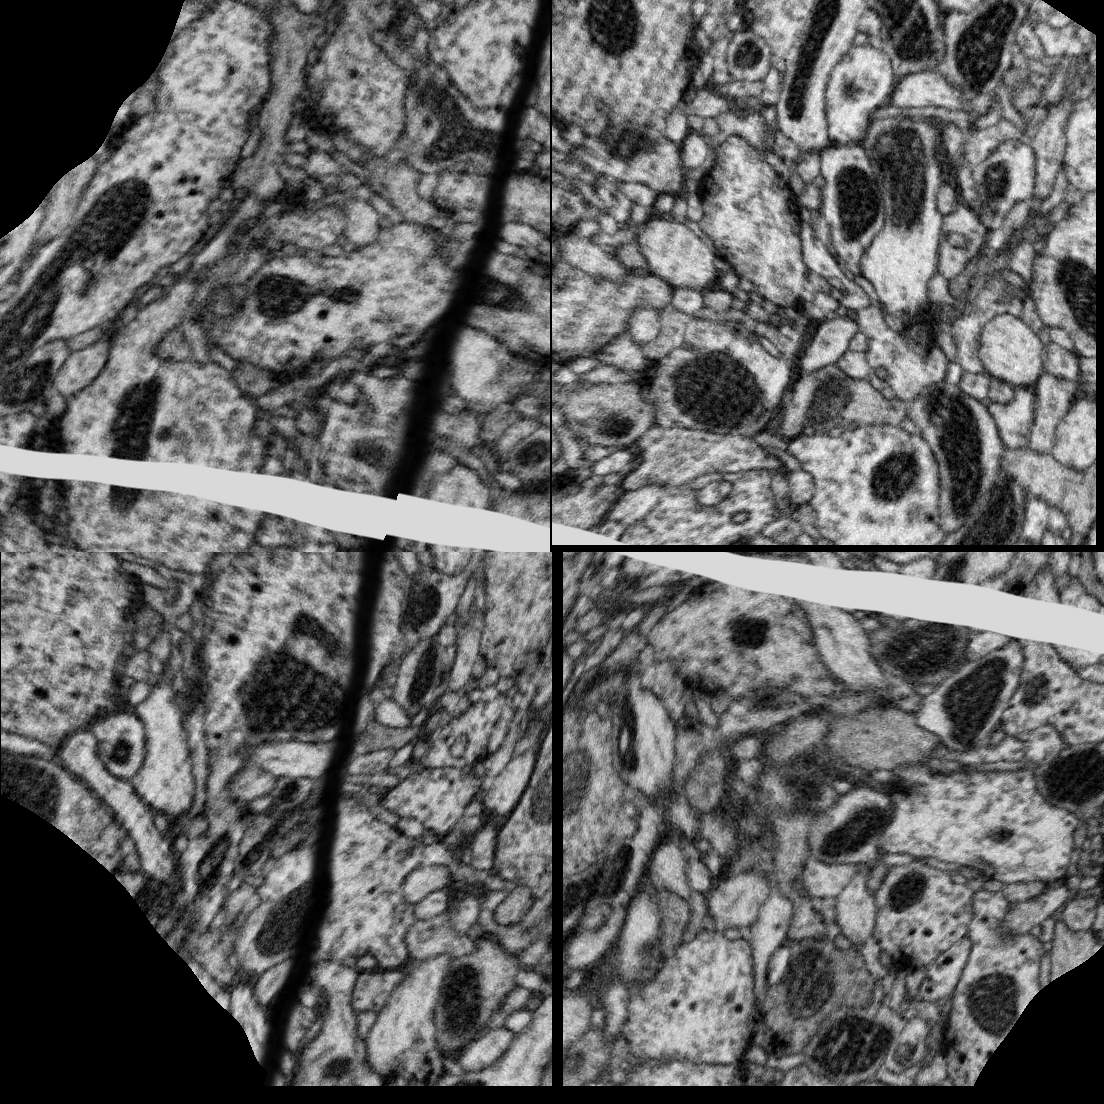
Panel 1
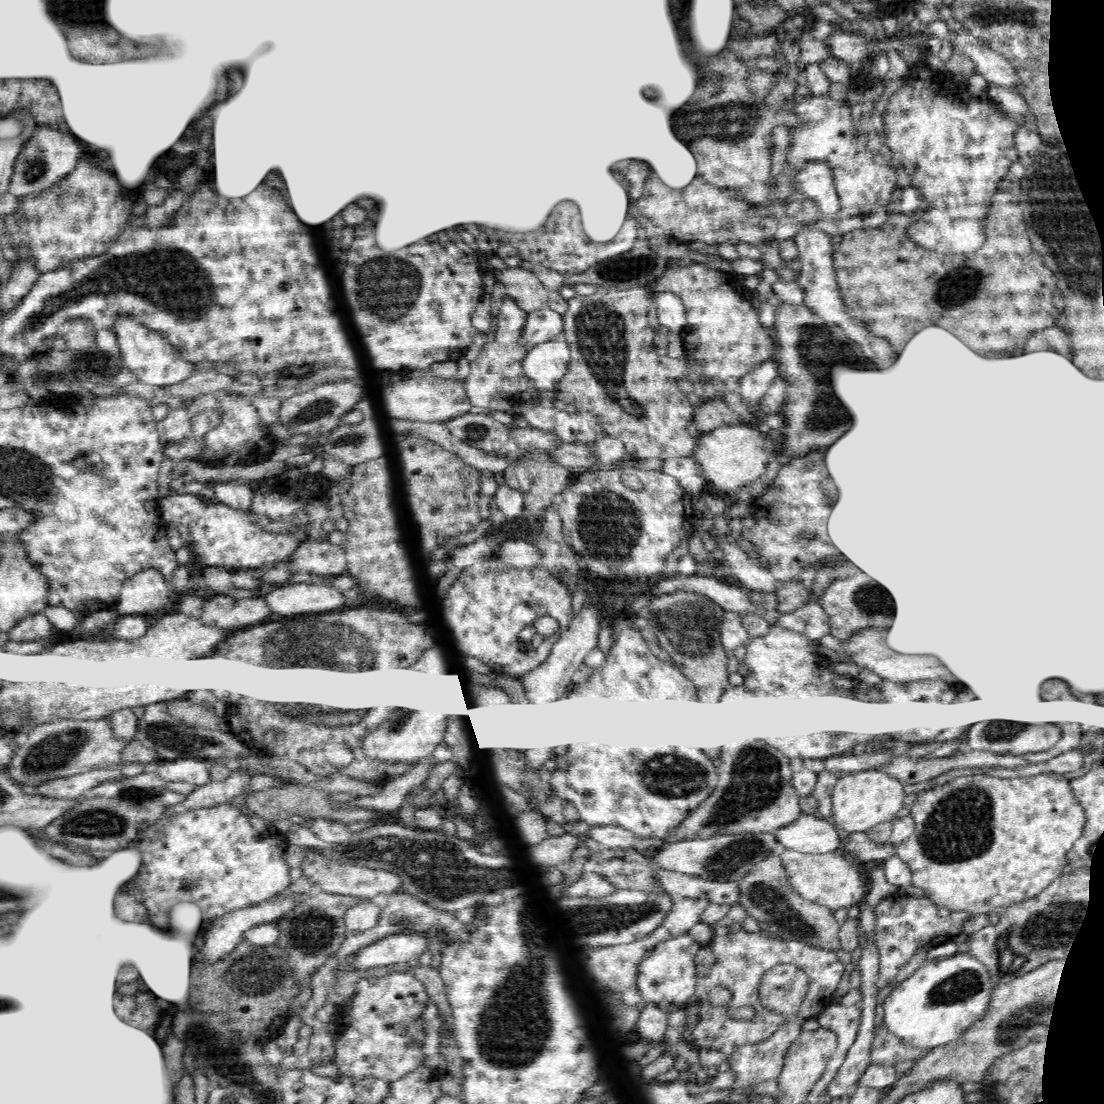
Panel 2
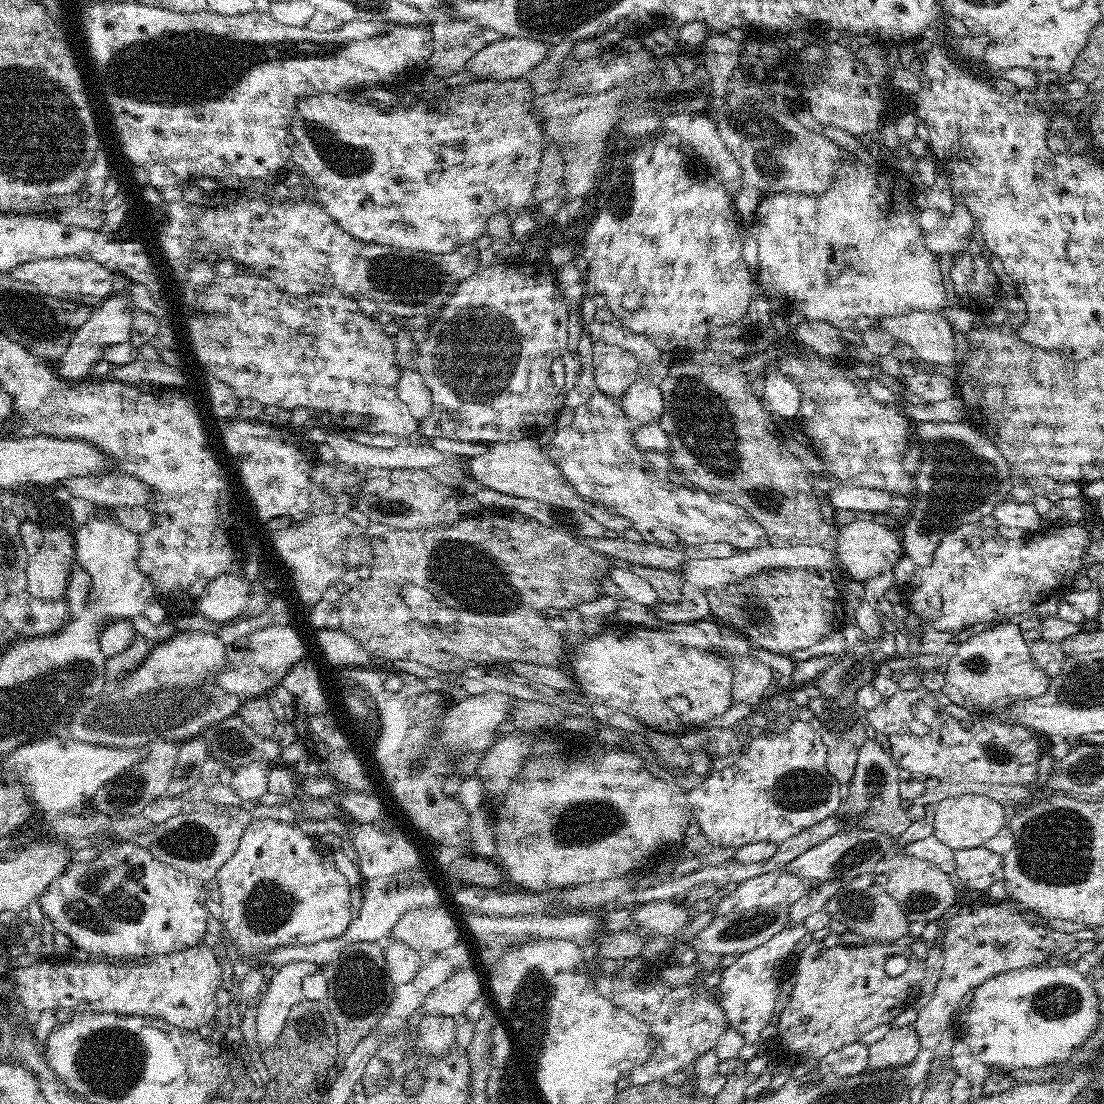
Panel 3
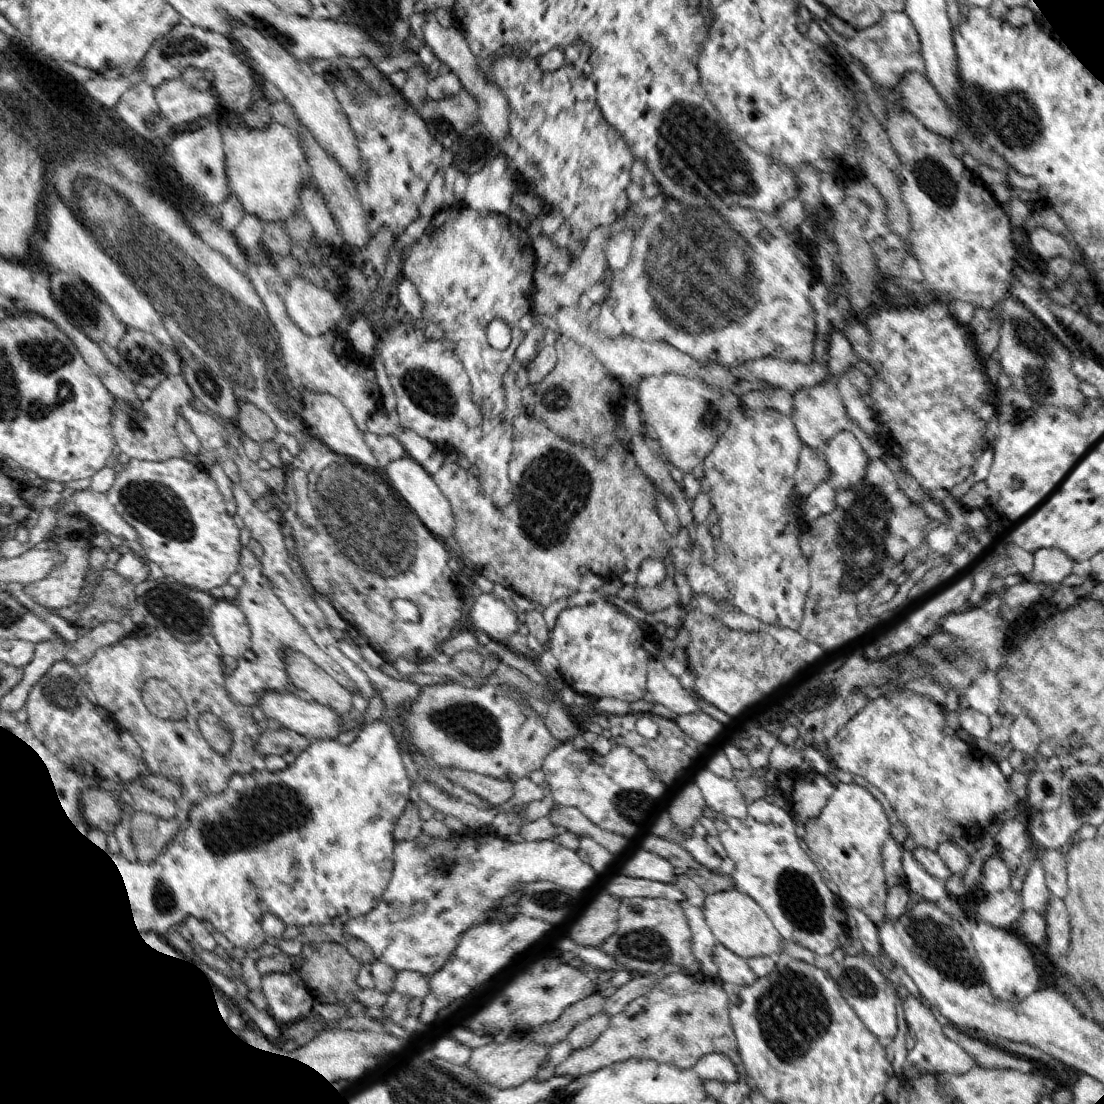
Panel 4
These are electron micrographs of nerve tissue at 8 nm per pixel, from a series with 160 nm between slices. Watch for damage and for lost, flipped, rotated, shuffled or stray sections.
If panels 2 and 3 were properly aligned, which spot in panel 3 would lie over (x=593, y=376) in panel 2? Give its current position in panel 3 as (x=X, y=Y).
(x=697, y=470)

